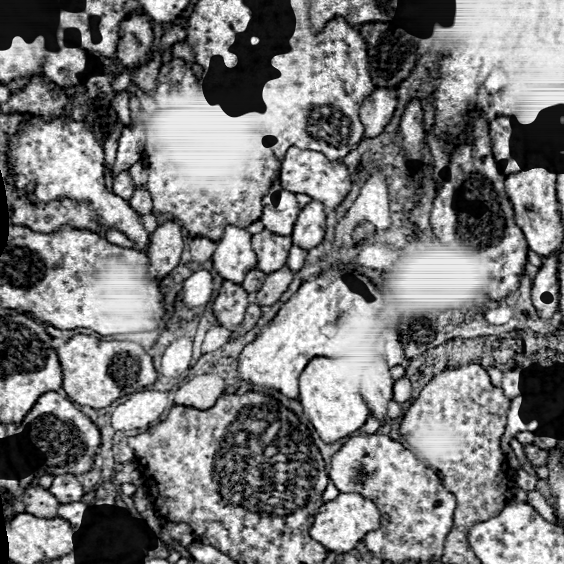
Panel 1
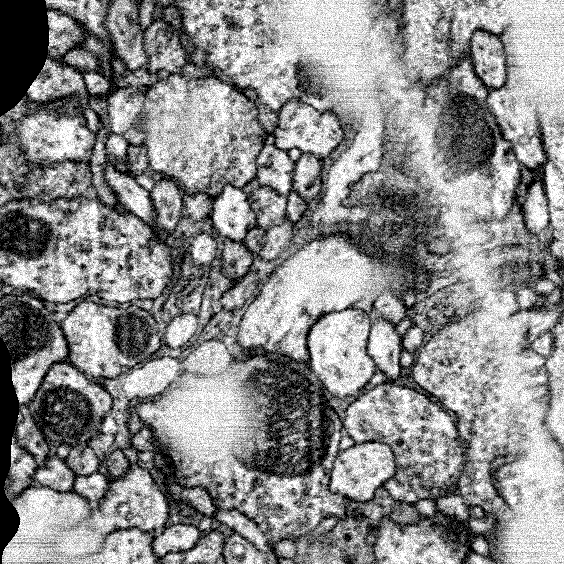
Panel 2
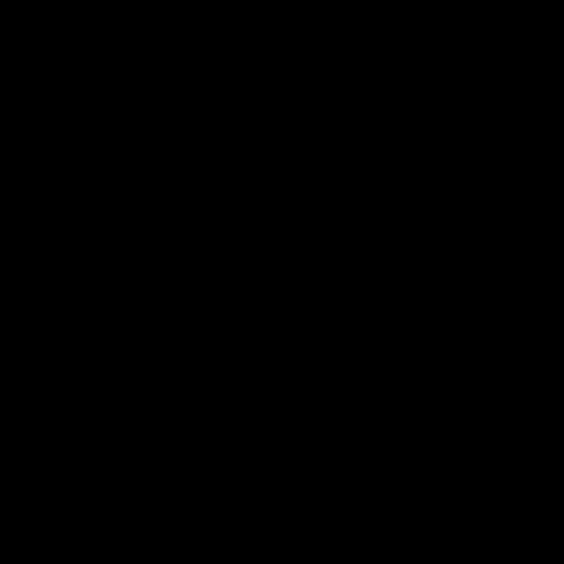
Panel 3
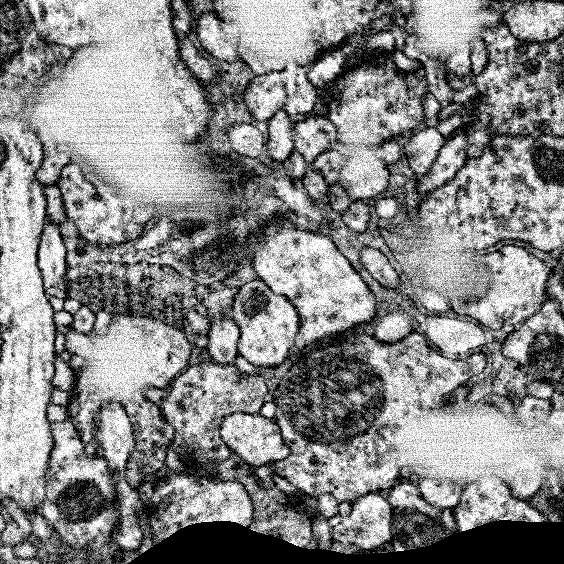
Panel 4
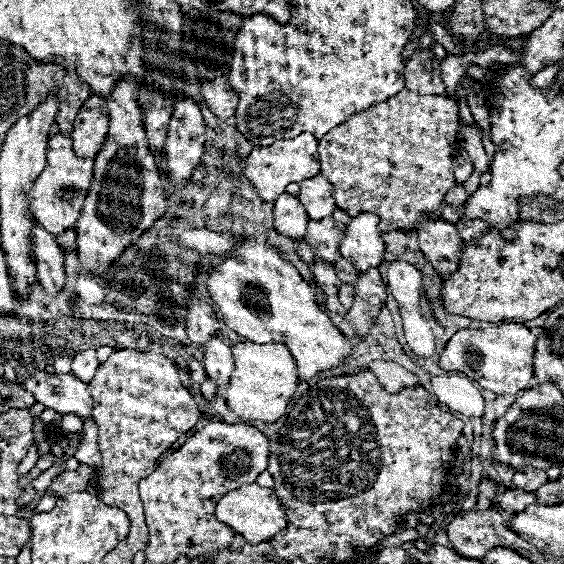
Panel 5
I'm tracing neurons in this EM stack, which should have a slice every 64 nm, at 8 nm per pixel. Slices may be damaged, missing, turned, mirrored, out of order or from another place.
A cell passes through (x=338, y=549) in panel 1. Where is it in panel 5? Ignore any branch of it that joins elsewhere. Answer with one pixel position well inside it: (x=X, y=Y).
(x=254, y=512)

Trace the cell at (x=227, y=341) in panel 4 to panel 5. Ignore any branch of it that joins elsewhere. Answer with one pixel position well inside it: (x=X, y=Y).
(x=219, y=367)

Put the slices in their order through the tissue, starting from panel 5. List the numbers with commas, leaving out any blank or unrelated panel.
5, 1, 2, 4

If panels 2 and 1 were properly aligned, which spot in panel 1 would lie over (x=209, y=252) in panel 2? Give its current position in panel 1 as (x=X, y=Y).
(x=208, y=291)

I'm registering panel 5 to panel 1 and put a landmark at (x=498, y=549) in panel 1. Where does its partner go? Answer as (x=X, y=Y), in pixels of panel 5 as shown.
(x=99, y=536)

